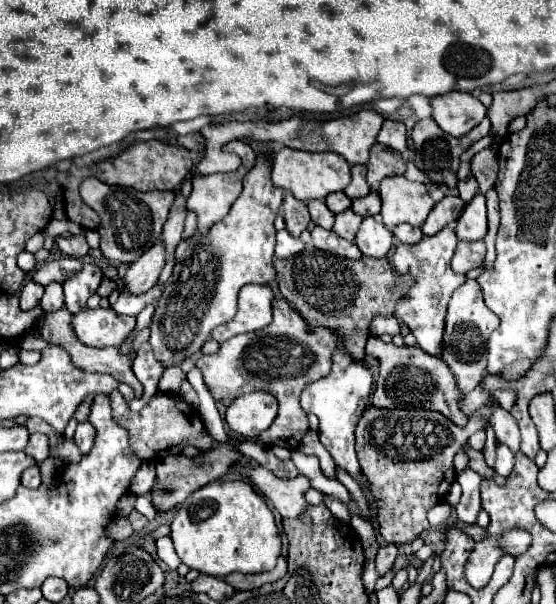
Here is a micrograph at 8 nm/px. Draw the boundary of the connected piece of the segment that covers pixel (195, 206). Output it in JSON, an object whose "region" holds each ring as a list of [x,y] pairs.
{"region":[[[234,140],[234,142],[228,142],[224,144],[224,152],[234,152],[242,158],[242,164],[238,170],[234,172],[228,172],[228,174],[208,174],[208,176],[196,176],[194,182],[192,182],[192,194],[188,198],[188,210],[194,212],[198,216],[198,232],[200,234],[208,234],[208,228],[212,228],[212,224],[216,224],[218,220],[222,220],[232,202],[240,196],[242,192],[242,178],[252,170],[254,162],[256,162],[256,154],[254,150],[246,144],[246,142],[240,142],[240,140]]]}

